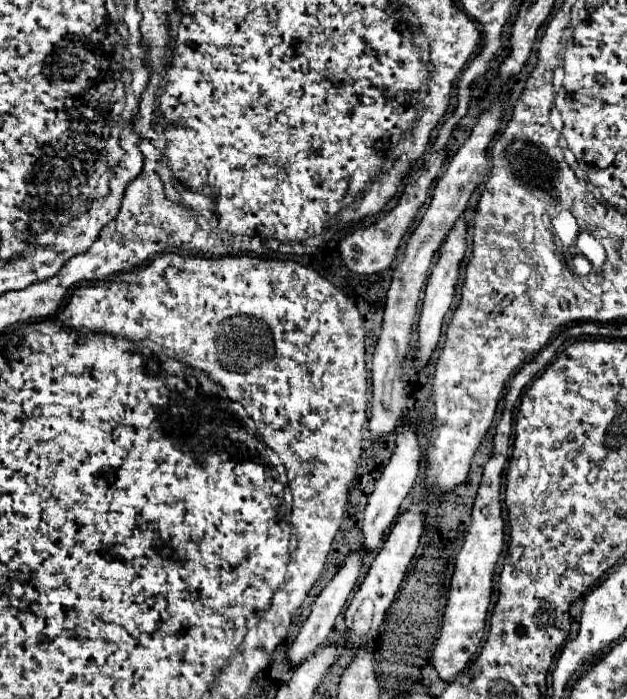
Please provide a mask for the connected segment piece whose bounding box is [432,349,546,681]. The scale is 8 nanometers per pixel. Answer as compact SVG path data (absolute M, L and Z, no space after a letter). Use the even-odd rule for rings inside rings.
M546 349L538 353L530 363L524 363L522 369L514 375L510 389L506 393L504 401L504 411L502 419L496 427L494 433L494 449L492 457L484 465L484 475L482 483L478 489L478 495L472 505L472 523L466 531L464 545L456 557L454 563L454 575L450 579L450 591L446 595L446 607L444 607L444 621L440 629L440 637L436 641L436 647L432 651L432 665L438 671L438 677L444 681L450 681L456 677L472 659L472 653L478 651L478 645L484 635L486 627L486 613L490 607L490 595L492 595L492 575L496 569L498 555L502 553L504 545L504 521L502 521L502 503L500 503L500 483L502 483L502 471L508 459L508 441L510 441L510 431L512 431L512 411L516 401L520 399L524 387L532 383L532 379L546 367Z

